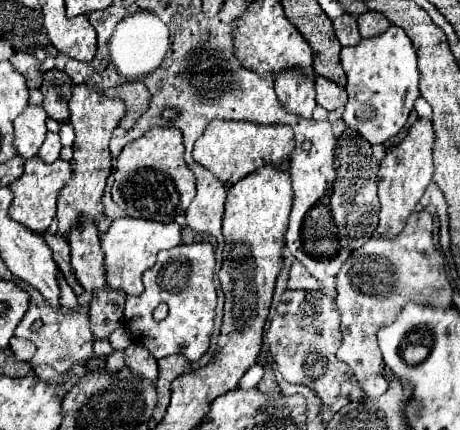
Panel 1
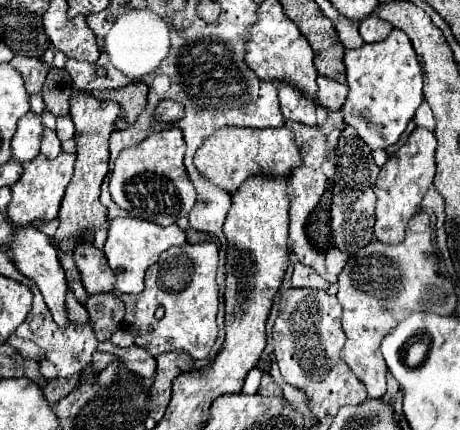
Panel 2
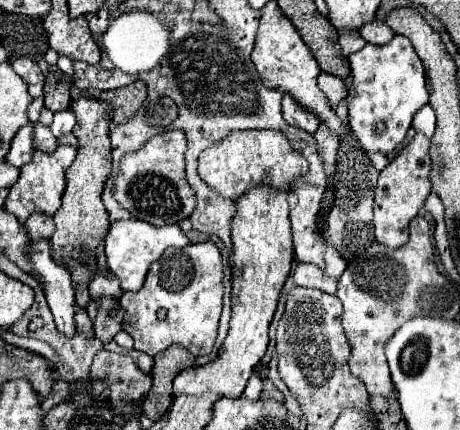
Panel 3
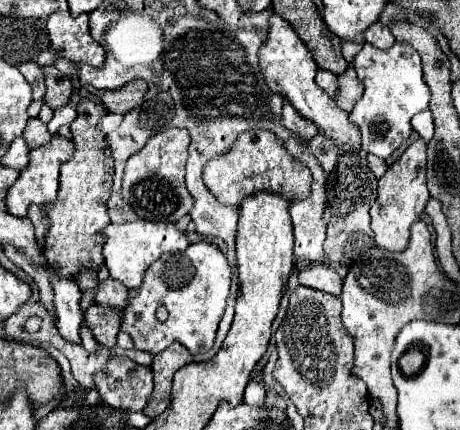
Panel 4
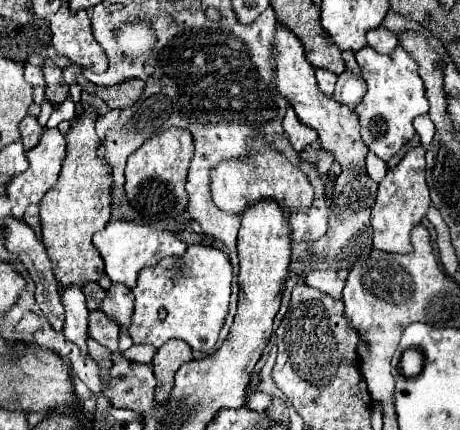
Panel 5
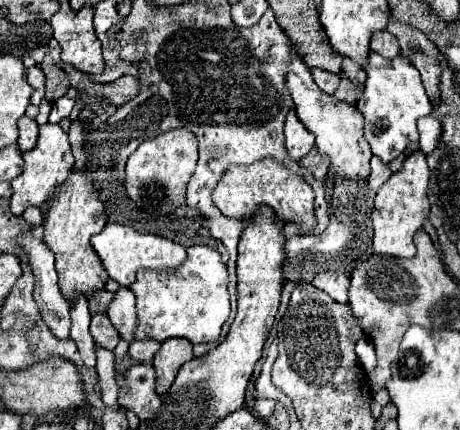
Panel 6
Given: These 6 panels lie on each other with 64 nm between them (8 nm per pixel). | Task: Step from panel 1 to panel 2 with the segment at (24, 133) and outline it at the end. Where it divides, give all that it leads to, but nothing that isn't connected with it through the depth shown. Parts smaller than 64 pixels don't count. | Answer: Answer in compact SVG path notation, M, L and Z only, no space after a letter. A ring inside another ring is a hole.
M28 112L20 122L18 130L12 138L12 160L18 164L30 162L34 156L40 154L40 132L42 132L40 116Z

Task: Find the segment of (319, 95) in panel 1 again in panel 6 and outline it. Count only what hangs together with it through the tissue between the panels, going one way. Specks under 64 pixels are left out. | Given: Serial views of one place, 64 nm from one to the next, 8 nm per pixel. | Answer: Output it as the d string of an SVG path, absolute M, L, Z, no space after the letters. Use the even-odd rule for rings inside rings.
M312 68L312 76L314 76L314 82L320 86L320 90L324 90L326 94L334 94L336 92L338 82L340 82L338 74L332 74L332 72L322 70L322 68Z

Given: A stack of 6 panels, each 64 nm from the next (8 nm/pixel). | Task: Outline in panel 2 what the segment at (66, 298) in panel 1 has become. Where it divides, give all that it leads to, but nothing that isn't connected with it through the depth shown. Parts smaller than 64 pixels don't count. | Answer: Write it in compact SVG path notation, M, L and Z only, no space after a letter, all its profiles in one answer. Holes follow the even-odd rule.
M68 290L68 318L70 322L78 322L78 324L88 324L88 312L86 308L72 296L72 292Z

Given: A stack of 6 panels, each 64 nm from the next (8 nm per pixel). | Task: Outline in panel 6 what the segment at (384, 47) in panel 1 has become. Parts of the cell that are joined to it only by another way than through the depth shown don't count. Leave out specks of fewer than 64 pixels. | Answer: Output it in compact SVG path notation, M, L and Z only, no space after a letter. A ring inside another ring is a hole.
M372 52L364 70L368 74L368 80L360 100L356 102L356 108L366 120L364 138L368 140L374 156L378 156L384 164L390 164L410 144L418 142L416 122L418 118L432 114L432 102L426 96L420 72L404 56L388 60Z

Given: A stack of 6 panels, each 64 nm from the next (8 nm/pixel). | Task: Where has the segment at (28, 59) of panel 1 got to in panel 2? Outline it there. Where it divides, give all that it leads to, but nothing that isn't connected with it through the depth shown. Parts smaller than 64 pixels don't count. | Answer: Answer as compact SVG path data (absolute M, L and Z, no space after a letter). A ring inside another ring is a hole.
M14 56L12 58L12 66L24 76L26 82L26 90L30 94L38 94L42 90L44 78L48 74L44 62L40 62L38 58L28 58L28 56Z

